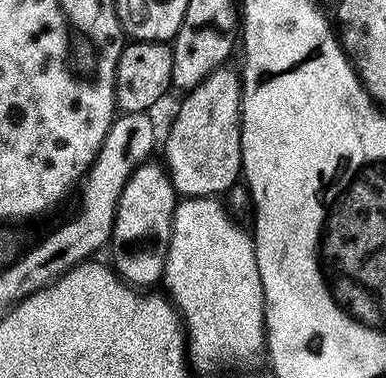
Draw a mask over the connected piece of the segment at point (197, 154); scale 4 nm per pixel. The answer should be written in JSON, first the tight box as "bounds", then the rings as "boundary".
{"bounds":[163,65,242,197],"boundary":[[[228,65],[218,67],[196,87],[187,92],[168,131],[164,143],[163,164],[177,194],[186,197],[212,197],[226,193],[237,184],[242,169],[241,76]]]}

